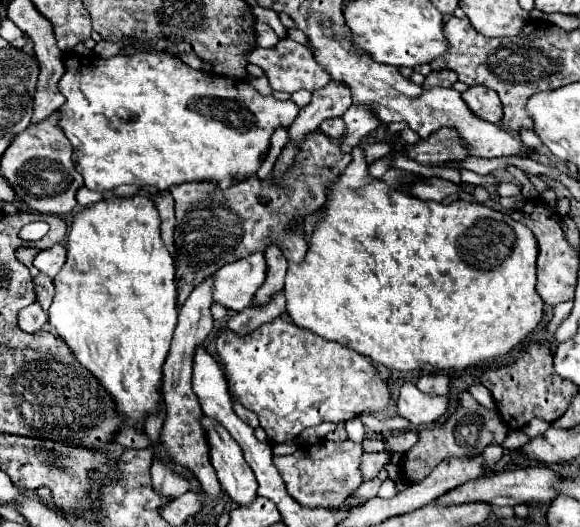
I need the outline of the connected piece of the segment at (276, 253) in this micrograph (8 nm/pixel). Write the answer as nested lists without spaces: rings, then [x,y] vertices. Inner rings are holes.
[[[271,243],[265,249],[265,261],[267,261],[267,279],[253,299],[253,303],[257,303],[257,305],[267,303],[273,293],[283,289],[283,281],[285,281],[285,273],[287,273],[287,257],[277,243]]]

